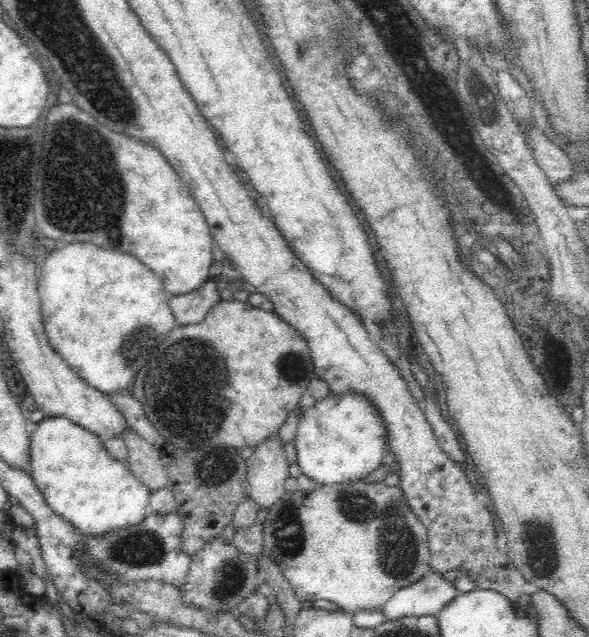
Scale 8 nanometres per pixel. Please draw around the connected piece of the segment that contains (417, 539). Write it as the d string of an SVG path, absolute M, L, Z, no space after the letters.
M365 477L318 483L310 492L300 487L293 492L284 490L268 507L262 550L274 558L302 602L330 600L351 615L357 610L382 610L395 590L430 570L429 531L408 504L401 483L390 486L384 480L366 482Z

